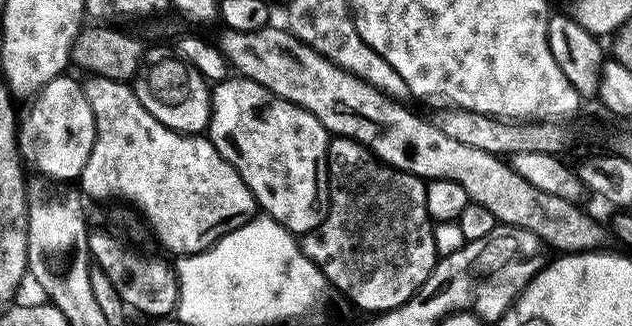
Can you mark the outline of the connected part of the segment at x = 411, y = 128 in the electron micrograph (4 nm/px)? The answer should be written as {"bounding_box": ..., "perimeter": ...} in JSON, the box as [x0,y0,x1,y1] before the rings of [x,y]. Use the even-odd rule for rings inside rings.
{"bounding_box":[217,26,609,253],"perimeter":[[[268,26],[256,32],[223,30],[220,34],[217,47],[223,53],[228,65],[234,71],[235,68],[239,71],[236,73],[242,79],[257,82],[265,86],[265,90],[309,110],[309,114],[316,116],[328,133],[336,137],[348,136],[350,140],[355,140],[358,144],[372,150],[392,168],[409,172],[427,182],[439,179],[452,180],[453,183],[460,184],[464,194],[467,195],[466,199],[470,203],[485,206],[485,210],[490,210],[500,225],[531,231],[539,236],[545,245],[552,249],[553,247],[560,248],[560,253],[598,252],[606,245],[603,243],[606,242],[607,236],[609,240],[608,229],[600,221],[594,220],[578,203],[566,201],[565,198],[559,198],[533,186],[532,182],[527,182],[521,174],[514,171],[506,159],[500,158],[496,153],[477,150],[477,146],[465,146],[465,142],[457,142],[457,138],[449,138],[449,134],[441,134],[439,127],[430,119],[422,120],[417,113],[410,112],[403,102],[386,96],[369,82],[357,78],[353,73],[334,64],[332,60],[322,56],[317,50],[313,50],[313,46],[297,39],[286,27],[275,27]]]}

